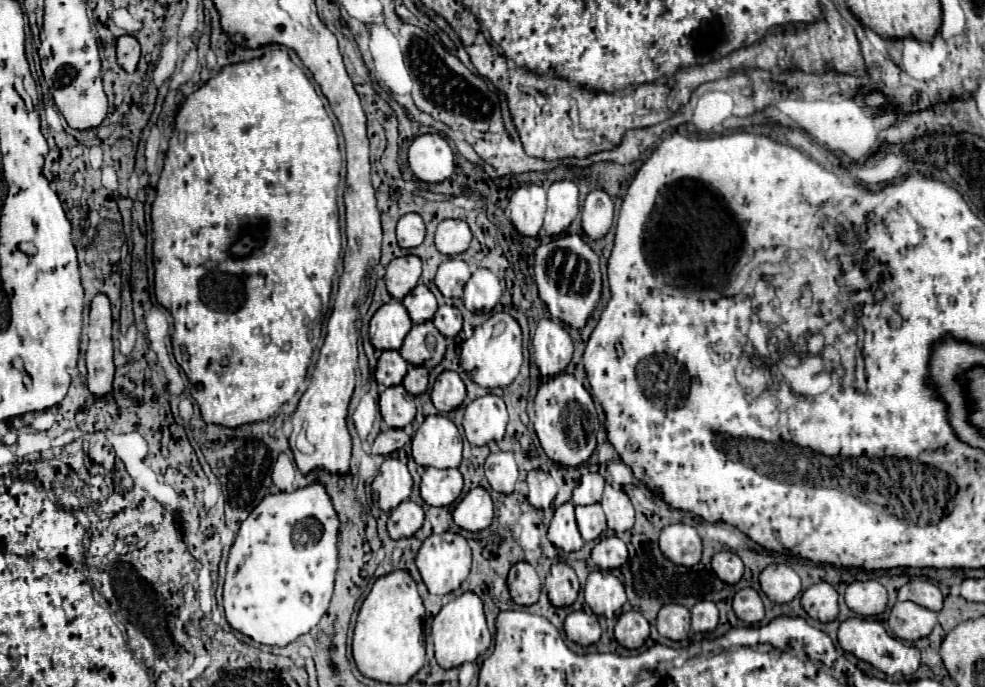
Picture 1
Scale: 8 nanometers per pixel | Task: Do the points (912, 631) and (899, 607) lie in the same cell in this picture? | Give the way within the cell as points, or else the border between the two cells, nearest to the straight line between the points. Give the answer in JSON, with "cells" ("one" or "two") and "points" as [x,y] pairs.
{"cells":"one","points":[[911,625]]}

